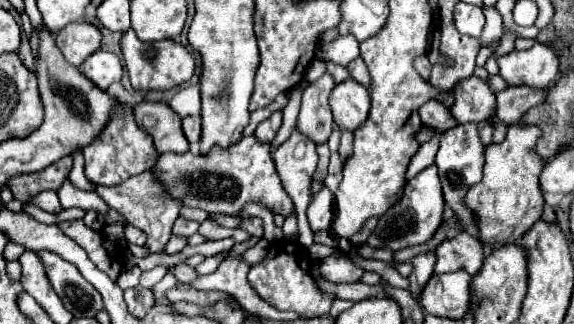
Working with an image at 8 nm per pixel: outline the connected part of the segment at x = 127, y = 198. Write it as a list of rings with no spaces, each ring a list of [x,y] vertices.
[[[146,170],[142,174],[136,174],[136,176],[128,178],[126,182],[110,186],[110,188],[108,186],[96,186],[96,192],[102,196],[102,200],[110,208],[118,210],[126,218],[126,224],[136,226],[142,232],[146,232],[146,236],[148,236],[146,246],[150,248],[150,252],[158,253],[160,250],[164,250],[164,246],[172,234],[172,224],[180,214],[182,202],[178,202],[178,198],[172,198],[168,194],[168,190],[158,180],[154,170]]]

